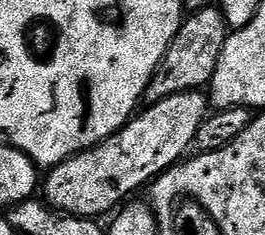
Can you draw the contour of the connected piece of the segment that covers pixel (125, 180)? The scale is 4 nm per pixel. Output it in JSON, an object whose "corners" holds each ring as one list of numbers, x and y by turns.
{"corners":[[192,89,179,95,171,95,162,101,153,101,150,106,150,109,142,108,133,120,125,125,125,128,111,135,103,143,99,143,93,149,85,149,71,159,52,166,48,170,49,178,46,181,44,178,43,181,44,200,62,215,101,219,104,213,112,214,122,202,132,198,134,196,132,193,136,189,144,190,153,178,178,164,190,152,188,149,195,145,197,132,210,112,211,102,204,92]]}

